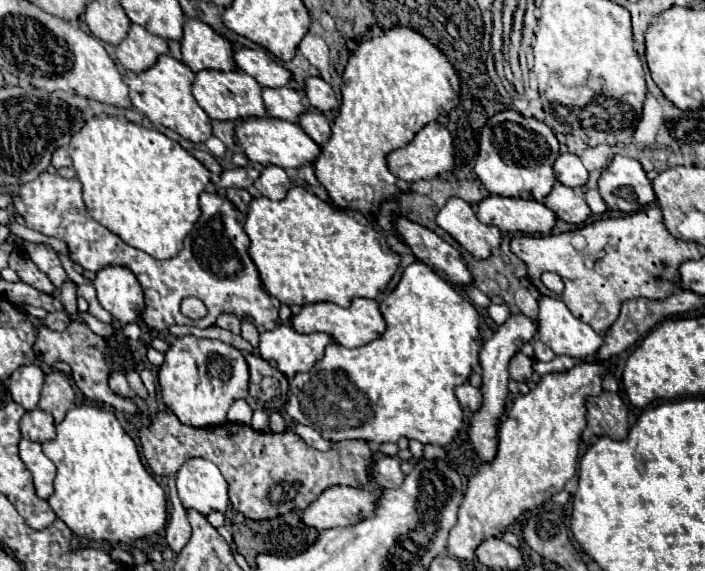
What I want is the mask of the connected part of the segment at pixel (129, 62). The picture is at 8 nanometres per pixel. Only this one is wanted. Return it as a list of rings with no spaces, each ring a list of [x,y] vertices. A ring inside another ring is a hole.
[[[132,24],[128,36],[116,46],[116,58],[120,64],[132,72],[142,72],[150,68],[160,54],[168,52],[166,40],[144,30],[138,24]]]

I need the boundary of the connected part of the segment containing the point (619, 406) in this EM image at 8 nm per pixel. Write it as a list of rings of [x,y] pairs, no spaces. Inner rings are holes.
[[[602,392],[586,400],[588,430],[596,436],[624,440],[628,436],[628,408],[618,394]]]

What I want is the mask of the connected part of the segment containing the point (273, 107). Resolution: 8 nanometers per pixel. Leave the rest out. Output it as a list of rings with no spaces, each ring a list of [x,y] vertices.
[[[282,86],[282,88],[262,88],[262,100],[266,106],[266,112],[270,116],[296,122],[298,116],[306,110],[302,106],[300,94],[294,88]]]

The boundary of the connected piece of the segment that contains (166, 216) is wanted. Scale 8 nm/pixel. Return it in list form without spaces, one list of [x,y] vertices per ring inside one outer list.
[[[112,116],[90,118],[82,130],[72,136],[66,148],[74,160],[78,180],[82,182],[84,204],[96,222],[118,234],[126,244],[154,258],[172,258],[180,252],[184,238],[200,218],[198,196],[210,182],[210,170],[202,162],[166,134]]]

